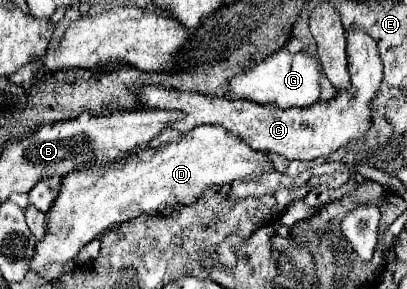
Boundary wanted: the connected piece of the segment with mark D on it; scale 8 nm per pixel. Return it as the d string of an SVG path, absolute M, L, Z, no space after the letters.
M200 126L181 135L178 140L157 148L147 145L118 162L70 172L62 182L52 210L46 214L48 230L36 246L30 270L38 272L50 262L64 264L74 260L84 244L102 236L112 226L130 222L142 214L168 216L174 208L180 210L200 198L210 198L224 184L272 170L264 152L248 148L244 140L228 134L222 126Z

